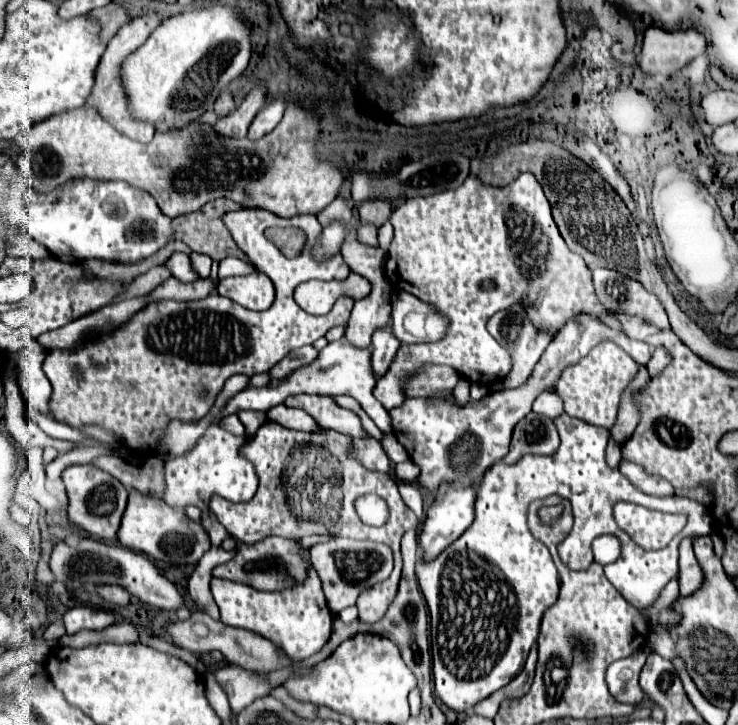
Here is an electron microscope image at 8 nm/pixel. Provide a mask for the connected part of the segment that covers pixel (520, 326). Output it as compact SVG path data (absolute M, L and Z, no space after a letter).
M520 301L520 303L514 303L510 309L504 309L500 313L496 313L494 317L490 317L488 321L488 331L490 335L502 345L506 347L510 353L512 353L512 359L514 359L514 367L508 375L524 375L524 379L512 379L508 381L506 387L518 387L518 385L524 385L528 381L528 377L532 375L534 371L534 365L538 363L540 355L544 353L546 345L552 341L552 335L548 331L540 331L532 325L528 313L526 313L526 305L528 301Z

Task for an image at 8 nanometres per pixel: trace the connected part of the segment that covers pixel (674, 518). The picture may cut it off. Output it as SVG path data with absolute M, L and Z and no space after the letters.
M620 501L616 503L616 525L640 547L662 549L686 525L686 515L663 514Z

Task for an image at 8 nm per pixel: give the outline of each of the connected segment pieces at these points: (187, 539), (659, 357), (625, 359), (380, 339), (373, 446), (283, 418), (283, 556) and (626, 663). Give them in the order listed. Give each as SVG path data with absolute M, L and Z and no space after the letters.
M138 489L128 491L128 507L122 517L118 531L118 541L132 551L140 551L152 561L164 561L170 565L196 565L200 557L208 551L208 533L200 523L190 521L182 511L168 507L162 499L154 495L138 493Z
M656 347L656 351L652 353L650 363L646 365L646 367L648 367L650 377L652 377L652 379L654 379L654 377L658 377L658 375L660 375L668 365L670 365L670 361L672 361L670 353L668 353L664 347Z
M602 341L586 357L582 357L582 361L566 367L556 381L556 392L540 393L532 404L532 411L552 420L568 413L570 417L578 417L586 423L610 429L616 423L622 393L634 381L636 375L638 363L622 347L614 345L614 341Z
M390 323L374 333L374 337L372 337L372 369L374 369L376 379L388 371L400 345L402 343L398 339L394 339Z
M368 437L368 439L352 439L352 443L356 447L356 459L366 469L382 471L382 473L390 473L392 471L392 465L390 465L388 455L384 453L382 445L374 437Z
M276 405L274 409L268 411L268 419L272 417L272 421L288 427L288 429L296 429L296 431L316 431L316 423L314 419L302 411L302 409L294 409L294 407L286 407L286 405Z
M266 537L256 545L238 543L238 555L228 563L218 565L212 575L230 581L240 581L262 591L282 591L294 587L294 583L302 583L308 577L308 561L304 559L306 553L308 549L302 547L298 541L284 537Z
M644 645L634 655L626 659L618 659L606 669L606 683L614 699L618 699L620 703L632 703L632 705L638 705L642 701L644 695L638 685L638 675L648 655L650 655L650 647Z

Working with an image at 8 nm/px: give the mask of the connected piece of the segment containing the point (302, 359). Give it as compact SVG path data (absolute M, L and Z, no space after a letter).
M313 345L301 347L282 359L282 361L280 361L280 365L272 367L272 369L270 369L270 375L272 375L274 379L288 377L290 373L294 373L294 369L300 369L300 367L304 367L304 365L312 363L313 360L317 359L318 355L319 350L314 348Z

